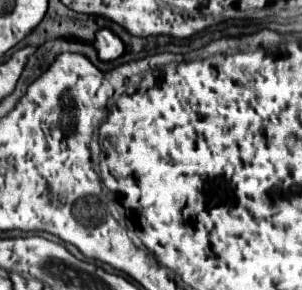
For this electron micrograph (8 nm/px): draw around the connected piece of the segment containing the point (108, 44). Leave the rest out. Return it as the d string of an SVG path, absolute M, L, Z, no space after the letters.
M99 29L97 31L95 47L97 47L99 59L103 59L103 61L113 61L125 51L123 41L111 29Z

